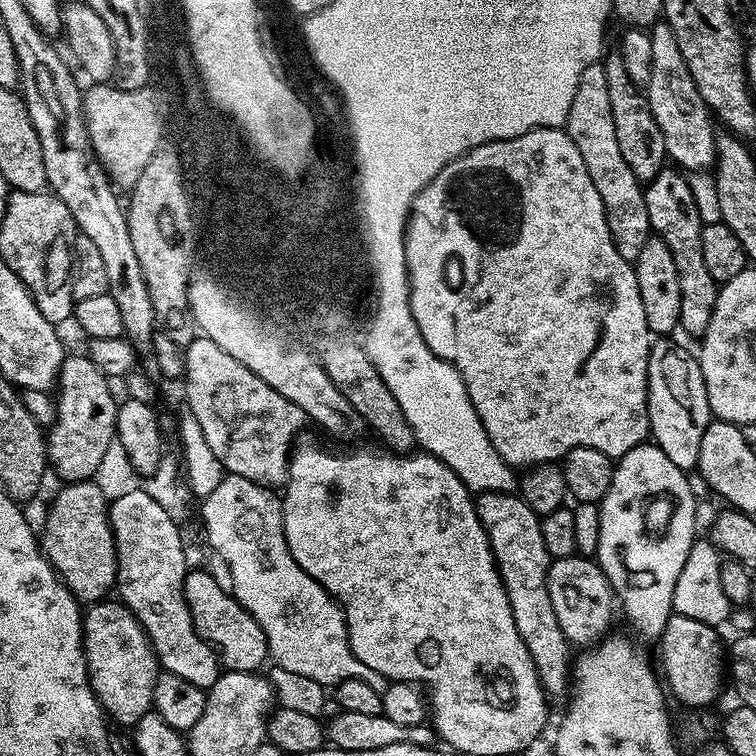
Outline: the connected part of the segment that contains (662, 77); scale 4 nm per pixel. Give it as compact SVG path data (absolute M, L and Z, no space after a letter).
M657 22L650 31L654 67L650 69L646 95L654 122L658 122L658 130L662 130L667 159L688 174L708 172L716 162L718 132L712 129L714 117L702 94L698 94L694 78L690 78L690 66L686 66L686 58L682 58L682 50L678 50L678 38L674 38L674 30L667 22Z

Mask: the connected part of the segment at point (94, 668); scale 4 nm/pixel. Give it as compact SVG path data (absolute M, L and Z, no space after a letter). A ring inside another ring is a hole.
M105 598L83 613L84 657L88 684L105 713L113 721L134 726L152 708L152 691L158 675L158 661L148 643L144 627L119 599Z

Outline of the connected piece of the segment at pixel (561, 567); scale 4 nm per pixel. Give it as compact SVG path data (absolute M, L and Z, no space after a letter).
M579 554L555 557L548 565L546 586L554 606L554 618L558 618L558 626L562 626L562 634L569 645L595 646L611 633L608 631L616 616L618 620L616 591L595 559Z

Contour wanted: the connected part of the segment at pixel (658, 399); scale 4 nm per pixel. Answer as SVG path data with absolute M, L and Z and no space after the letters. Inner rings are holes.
M660 338L648 349L648 431L651 439L685 474L691 473L698 462L698 450L702 450L702 434L706 434L714 417L707 402L706 382L703 381L699 359L692 356L672 338Z

